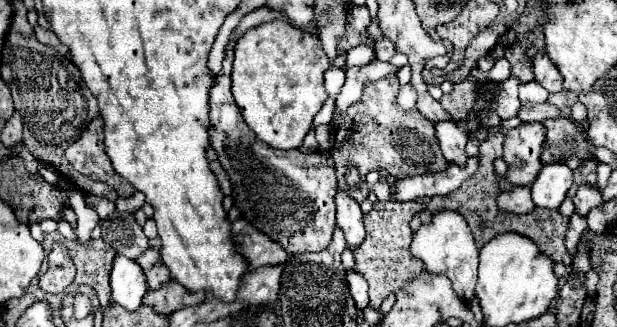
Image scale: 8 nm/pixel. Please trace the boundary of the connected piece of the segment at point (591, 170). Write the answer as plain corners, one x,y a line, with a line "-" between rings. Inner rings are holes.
588,160
584,162
582,166
578,166
578,170
574,170
574,186
570,188
570,196
576,192
576,188
582,184
582,182
590,182
594,184
596,182
596,160

